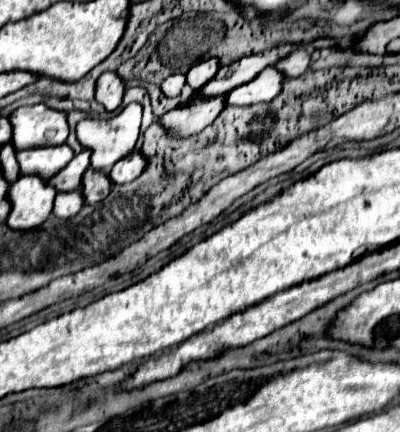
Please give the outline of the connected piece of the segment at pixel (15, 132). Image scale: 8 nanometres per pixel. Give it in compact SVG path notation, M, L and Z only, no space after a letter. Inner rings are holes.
M46 104L22 106L10 114L12 144L16 152L28 148L44 148L48 144L58 146L66 142L68 124L66 114Z

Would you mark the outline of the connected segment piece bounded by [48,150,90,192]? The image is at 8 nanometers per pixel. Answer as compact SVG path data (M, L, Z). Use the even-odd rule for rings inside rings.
M82 150L80 154L74 156L74 160L70 160L70 164L66 168L62 168L62 172L58 172L58 176L52 176L48 180L48 184L58 190L58 192L72 192L72 190L78 190L82 184L82 174L86 172L90 164L90 152Z

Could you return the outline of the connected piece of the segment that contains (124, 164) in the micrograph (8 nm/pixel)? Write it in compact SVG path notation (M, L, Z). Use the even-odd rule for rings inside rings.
M134 152L130 156L126 156L126 160L118 160L110 172L110 180L114 184L126 184L132 182L134 178L138 178L142 174L146 160L140 152Z

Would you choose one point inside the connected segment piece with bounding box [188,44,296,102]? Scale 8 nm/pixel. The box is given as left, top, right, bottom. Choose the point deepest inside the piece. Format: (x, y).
(239, 72)

